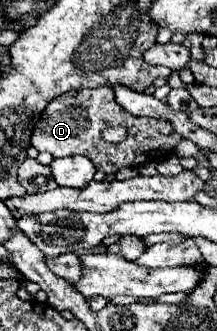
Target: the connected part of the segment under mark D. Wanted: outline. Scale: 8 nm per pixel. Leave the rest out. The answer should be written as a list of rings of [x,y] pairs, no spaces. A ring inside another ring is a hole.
[[[99,86],[93,90],[75,90],[61,94],[55,98],[43,112],[43,118],[35,124],[31,144],[39,152],[51,152],[55,158],[81,154],[93,160],[95,168],[103,174],[115,174],[125,166],[139,168],[141,164],[155,162],[155,158],[167,156],[179,142],[183,140],[181,134],[175,134],[167,120],[159,118],[141,118],[127,114],[113,98],[109,86]],[[123,126],[127,136],[123,142],[113,144],[103,140],[101,132],[107,128]]]

